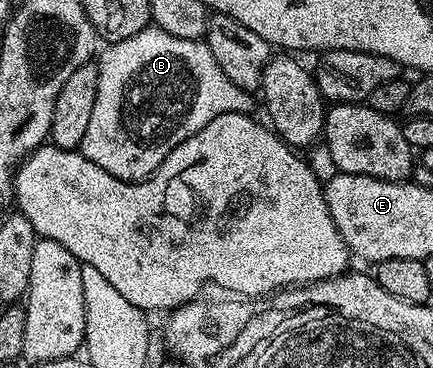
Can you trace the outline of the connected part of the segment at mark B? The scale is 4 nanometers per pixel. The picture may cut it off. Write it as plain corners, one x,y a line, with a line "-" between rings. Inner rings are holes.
149,27
138,31
138,35
130,35
130,39
111,42
107,48
98,57
98,99
94,99
94,111
86,135
82,135
79,152
118,179
131,181
149,177
178,143
206,127
210,119
223,113
251,110
253,94
234,87
234,83
226,79
222,67
218,67
218,59
214,59
203,40
178,39
178,35
170,35
170,31

